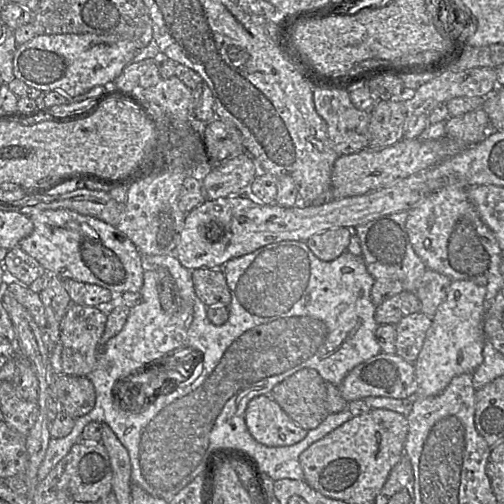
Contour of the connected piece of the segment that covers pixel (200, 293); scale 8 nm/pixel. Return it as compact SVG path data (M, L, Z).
M197 268L191 270L196 295L207 306L224 305L231 302L231 292L221 269Z

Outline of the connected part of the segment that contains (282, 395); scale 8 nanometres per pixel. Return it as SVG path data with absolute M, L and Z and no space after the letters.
M303 368L276 384L269 394L301 428L316 428L328 415L326 381L312 368Z

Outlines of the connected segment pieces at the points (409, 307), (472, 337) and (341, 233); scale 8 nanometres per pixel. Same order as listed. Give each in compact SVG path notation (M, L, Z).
M403 290L376 306L374 317L379 325L396 325L403 317L420 311L418 297L413 292Z
M454 280L451 281L451 284L448 288L446 298L438 306L435 314L432 317L432 323L429 329L426 332L425 339L421 351L417 357L417 360L414 363L415 367L415 394L413 396L413 401L415 402L416 398L426 398L430 396L436 396L440 394L451 382L451 380L464 373L473 373L483 362L483 347L486 341L484 332L483 332L483 319L486 310L486 287L477 285L468 280Z
M348 227L331 229L314 234L306 244L317 258L328 262L347 250L352 235L353 230Z

